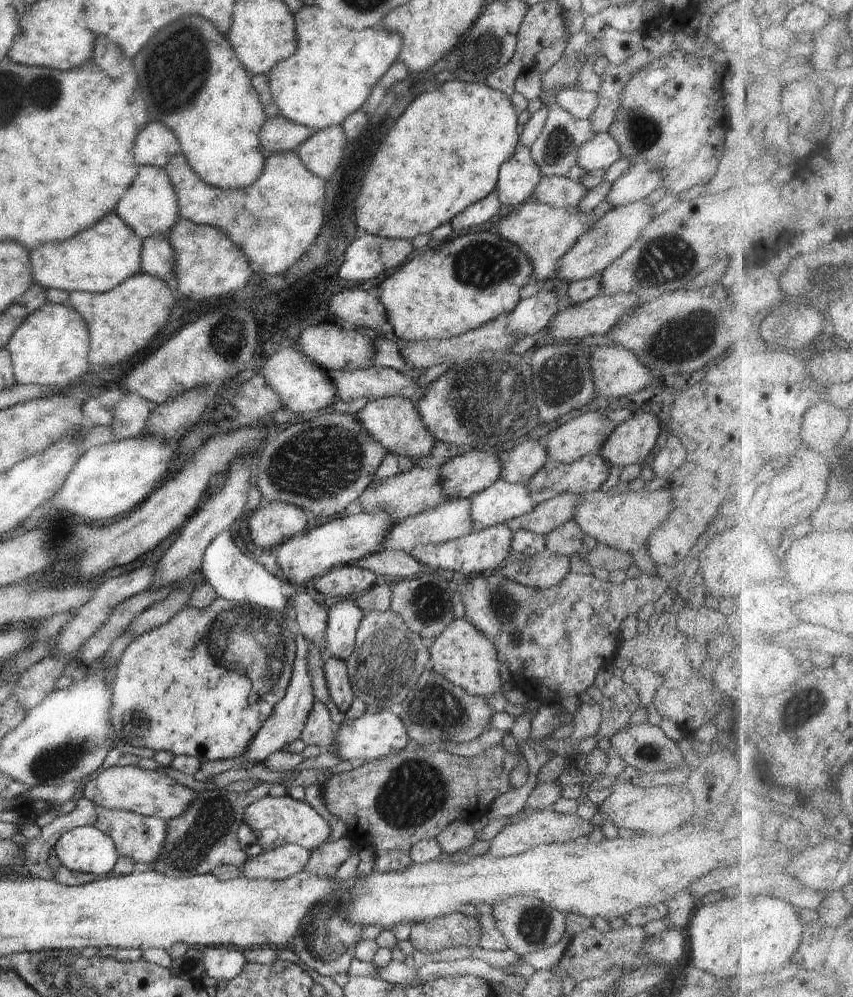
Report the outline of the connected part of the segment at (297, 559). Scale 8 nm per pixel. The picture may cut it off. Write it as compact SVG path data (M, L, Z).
M386 512L358 514L342 514L331 522L314 527L309 532L290 537L281 545L271 549L270 554L276 558L278 568L284 573L286 581L295 587L314 580L317 576L324 576L330 568L338 565L350 564L361 559L368 553L381 550L381 544L386 534L396 522Z

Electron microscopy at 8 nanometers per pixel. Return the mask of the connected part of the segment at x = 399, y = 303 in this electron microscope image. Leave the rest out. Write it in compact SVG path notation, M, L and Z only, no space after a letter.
M480 230L466 235L454 235L447 241L435 244L424 254L418 254L388 273L373 291L377 295L382 292L380 302L384 304L387 322L398 339L405 342L440 340L464 334L498 315L508 314L522 299L519 290L529 281L532 271L532 263L521 248L500 238L494 231Z

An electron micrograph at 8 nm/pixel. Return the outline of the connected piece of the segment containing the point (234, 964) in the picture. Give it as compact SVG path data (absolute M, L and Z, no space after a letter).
M204 947L200 952L204 957L205 973L218 981L235 977L247 963L244 953L236 947Z

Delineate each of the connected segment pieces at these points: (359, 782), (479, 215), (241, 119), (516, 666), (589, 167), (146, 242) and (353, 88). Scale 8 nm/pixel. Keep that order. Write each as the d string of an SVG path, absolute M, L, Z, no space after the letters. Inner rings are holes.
M502 743L492 745L483 753L473 757L463 757L447 751L418 751L415 744L408 744L401 751L385 757L362 762L353 770L334 773L321 786L321 797L327 811L338 816L346 824L346 837L350 838L360 849L372 846L376 858L374 872L404 872L414 862L411 860L411 848L418 841L434 839L451 822L468 820L486 816L488 808L498 796L510 791L508 776L520 760Z
M494 190L488 194L488 198L468 206L466 210L462 210L458 216L452 218L450 224L452 224L454 233L456 234L459 230L468 230L468 228L480 226L490 218L494 218L500 212L500 207L502 207L502 203L499 194Z
M182 16L174 24L168 24L134 56L134 68L138 74L138 90L152 92L152 100L146 102L150 120L162 120L161 123L176 135L181 153L206 184L241 189L262 174L266 152L261 148L259 132L267 116L252 86L252 75L238 60L229 40L212 26L212 22L200 16Z
M498 570L484 575L468 576L459 581L448 581L460 592L465 606L466 620L469 620L488 640L492 641L497 659L508 664L510 675L528 698L539 699L543 704L560 705L569 694L580 694L595 682L600 668L611 664L621 644L620 622L635 614L644 604L655 602L668 589L668 582L661 576L626 579L622 584L600 580L592 574L570 571L564 579L550 588L540 589L523 585L506 578Z
M596 133L577 150L577 164L586 171L606 170L621 156L617 140L606 133Z
M164 233L142 239L140 270L167 281L174 277L175 254Z
M304 4L293 15L297 47L293 55L275 64L268 74L269 87L279 114L315 131L340 125L347 116L361 110L376 80L399 60L402 37L388 29L348 30L334 12L316 4Z

